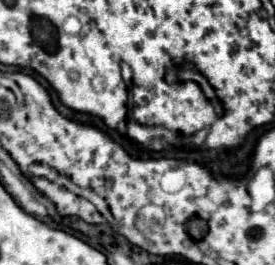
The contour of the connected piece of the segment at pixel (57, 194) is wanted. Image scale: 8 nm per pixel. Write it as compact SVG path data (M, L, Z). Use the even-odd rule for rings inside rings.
M33 178L33 184L49 198L55 202L57 212L61 216L79 216L85 218L91 224L103 224L105 220L101 218L101 214L95 210L95 206L91 202L87 202L81 196L75 196L70 190L65 190L57 184L53 184L47 178Z

